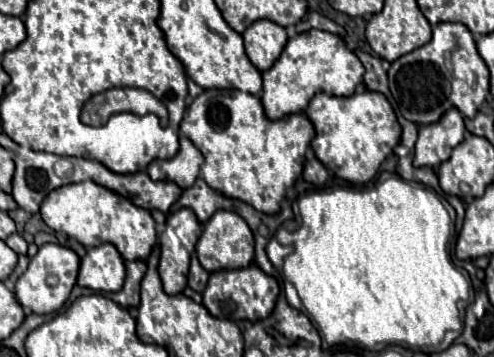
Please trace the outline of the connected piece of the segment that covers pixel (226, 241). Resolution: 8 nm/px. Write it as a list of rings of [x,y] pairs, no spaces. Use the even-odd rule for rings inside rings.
[[[217,211],[203,227],[203,235],[197,241],[197,257],[207,273],[219,269],[237,269],[253,263],[253,233],[247,223],[235,211]]]

